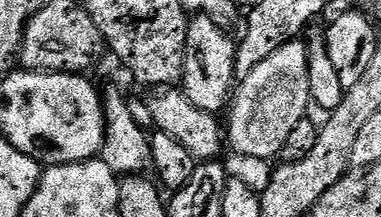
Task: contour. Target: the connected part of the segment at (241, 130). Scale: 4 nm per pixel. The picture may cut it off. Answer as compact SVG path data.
M300 40L283 42L273 54L262 60L262 64L239 79L232 95L228 122L226 118L226 142L242 157L275 159L290 132L309 113L308 106L312 102L309 47L302 43Z

